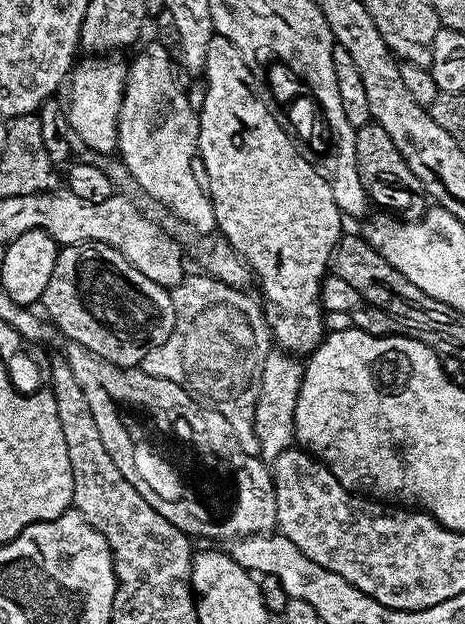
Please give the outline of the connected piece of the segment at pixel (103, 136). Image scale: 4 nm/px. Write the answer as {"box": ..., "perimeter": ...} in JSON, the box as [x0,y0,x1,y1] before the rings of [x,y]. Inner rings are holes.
{"box":[68,56,127,154],"perimeter":[[[86,56],[73,67],[68,78],[70,102],[68,115],[70,128],[75,139],[78,138],[90,150],[98,154],[114,154],[118,149],[118,117],[120,104],[126,87],[127,63],[113,62],[110,56]]]}

